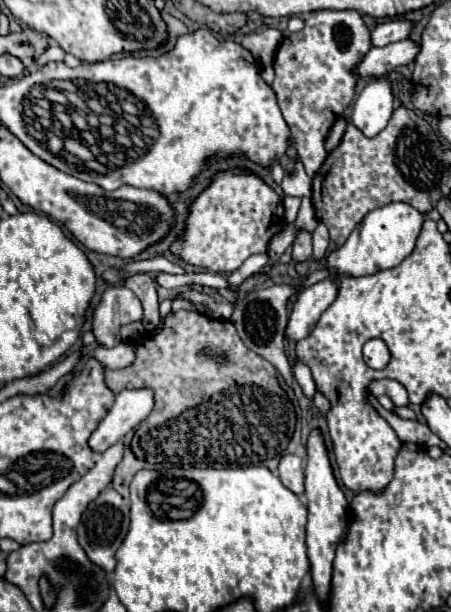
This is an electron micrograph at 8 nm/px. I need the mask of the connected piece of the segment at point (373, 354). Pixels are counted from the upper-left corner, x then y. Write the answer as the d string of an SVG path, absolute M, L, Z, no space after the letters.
M368 340L364 344L364 362L370 368L384 368L390 360L390 352L382 340Z

